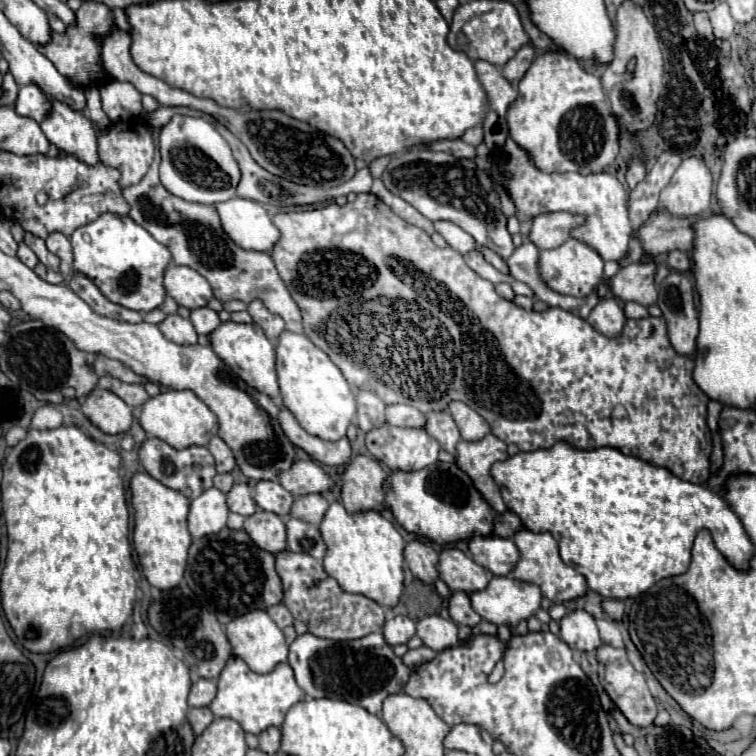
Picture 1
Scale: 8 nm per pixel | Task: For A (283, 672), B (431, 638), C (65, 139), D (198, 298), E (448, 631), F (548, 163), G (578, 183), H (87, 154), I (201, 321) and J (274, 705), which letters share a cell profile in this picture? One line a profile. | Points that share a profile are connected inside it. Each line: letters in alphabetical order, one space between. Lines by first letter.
A J
B E
C H
D
F
G
I

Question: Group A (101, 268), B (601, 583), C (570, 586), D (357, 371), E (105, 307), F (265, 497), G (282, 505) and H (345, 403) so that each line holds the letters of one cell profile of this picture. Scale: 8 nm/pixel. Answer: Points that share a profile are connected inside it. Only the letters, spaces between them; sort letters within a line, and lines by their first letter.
A
B
C
D
E
F G
H

